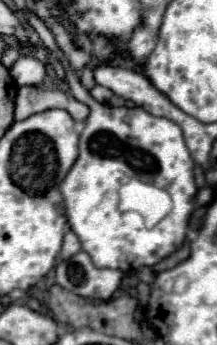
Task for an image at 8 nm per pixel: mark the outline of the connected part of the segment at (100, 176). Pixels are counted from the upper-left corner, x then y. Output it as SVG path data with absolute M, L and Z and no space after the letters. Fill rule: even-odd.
M30 16L28 22L42 38L42 46L62 62L72 96L90 106L90 118L84 122L80 134L78 160L60 186L70 228L80 238L82 250L90 254L94 266L98 268L130 272L130 268L138 270L142 266L158 264L184 244L198 194L194 180L194 160L184 144L182 130L172 120L150 116L142 108L112 108L108 104L96 102L66 64L66 56L62 56L54 34L44 26L44 22L40 22L36 16ZM134 178L154 184L172 196L172 212L154 228L146 228L140 214L118 210L118 190Z

